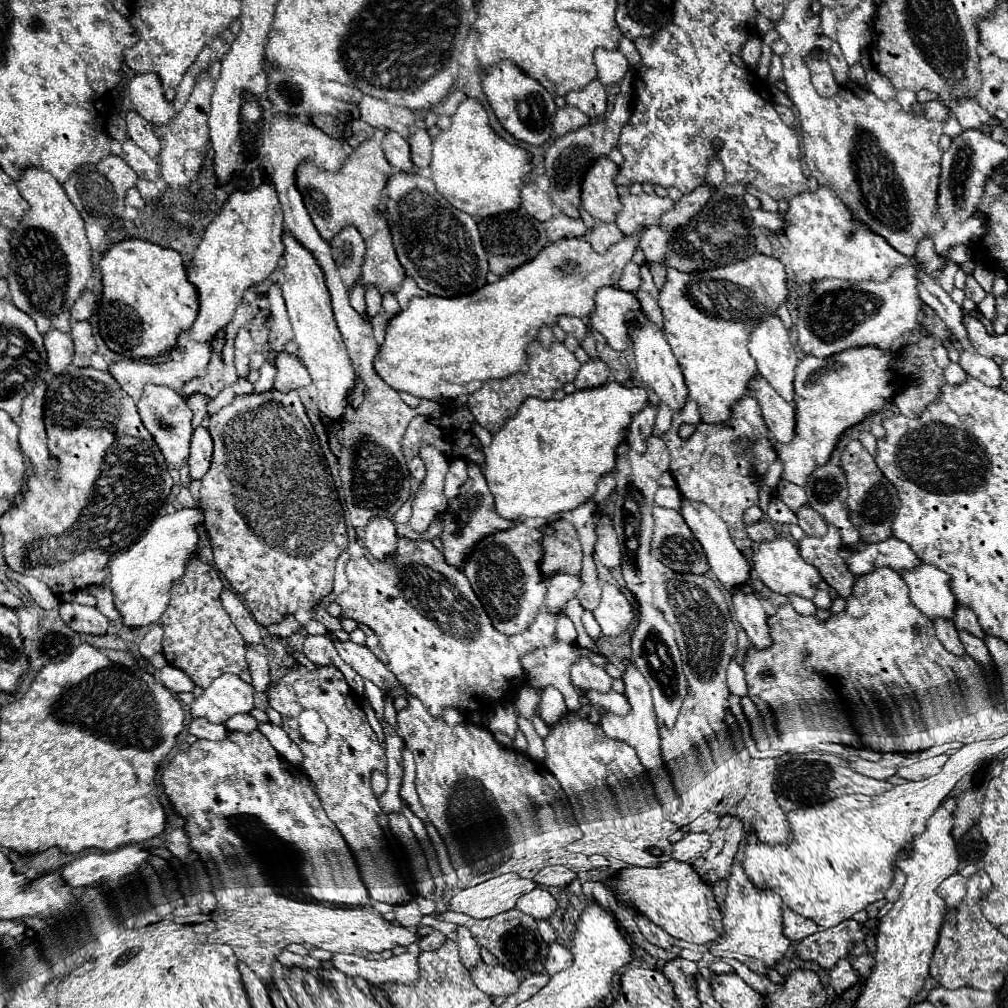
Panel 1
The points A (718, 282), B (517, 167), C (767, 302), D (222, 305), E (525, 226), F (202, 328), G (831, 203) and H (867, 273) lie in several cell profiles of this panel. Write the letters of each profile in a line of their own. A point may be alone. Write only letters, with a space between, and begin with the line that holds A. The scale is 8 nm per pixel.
A C
B
D F
E
G H

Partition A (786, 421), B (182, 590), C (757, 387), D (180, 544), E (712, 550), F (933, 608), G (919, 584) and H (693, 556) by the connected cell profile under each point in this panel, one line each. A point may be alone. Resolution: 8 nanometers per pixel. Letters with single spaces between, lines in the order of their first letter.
A C
B
D
E
F G
H

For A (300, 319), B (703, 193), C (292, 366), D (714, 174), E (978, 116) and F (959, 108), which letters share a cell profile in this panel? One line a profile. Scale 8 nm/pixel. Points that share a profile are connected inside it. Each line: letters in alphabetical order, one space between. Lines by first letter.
A
B
C
D
E F

